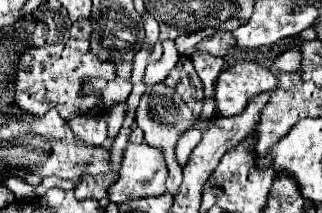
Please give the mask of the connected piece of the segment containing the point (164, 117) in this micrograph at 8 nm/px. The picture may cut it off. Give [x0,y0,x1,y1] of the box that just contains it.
[135,81,195,195]

